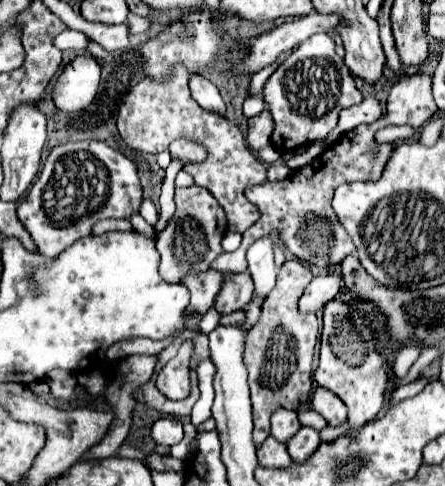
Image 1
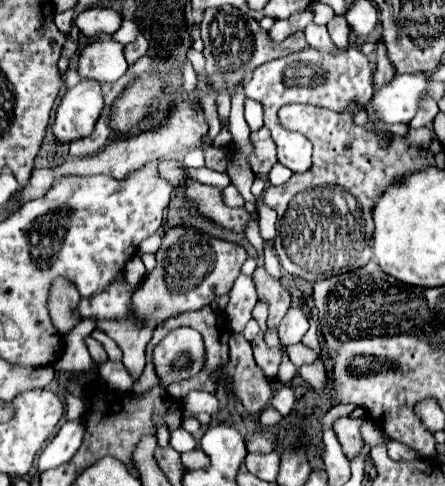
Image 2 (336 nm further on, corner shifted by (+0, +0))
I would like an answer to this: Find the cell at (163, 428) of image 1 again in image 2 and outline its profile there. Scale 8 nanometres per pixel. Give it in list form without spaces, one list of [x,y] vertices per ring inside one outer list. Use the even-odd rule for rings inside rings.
[[[177,428],[177,430],[171,432],[171,448],[175,448],[177,452],[189,452],[195,446],[197,446],[197,442],[195,442],[195,438],[187,430]]]

